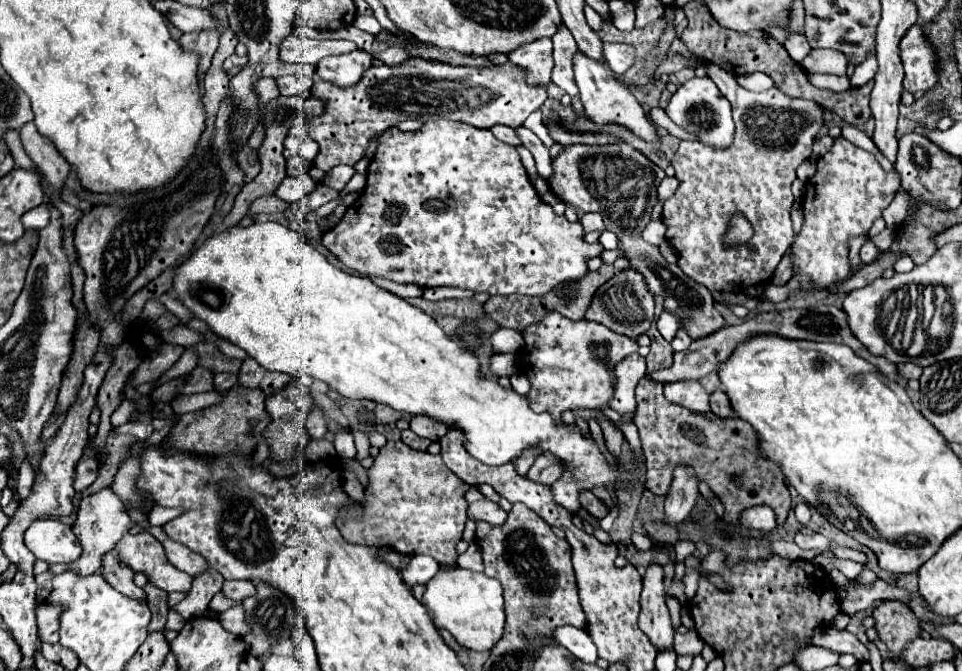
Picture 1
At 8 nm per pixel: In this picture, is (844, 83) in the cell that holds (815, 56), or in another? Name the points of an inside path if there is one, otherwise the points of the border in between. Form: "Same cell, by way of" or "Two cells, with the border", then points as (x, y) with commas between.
Two cells, with the border (809, 74), (820, 73), (836, 75), (837, 77), (847, 77)

